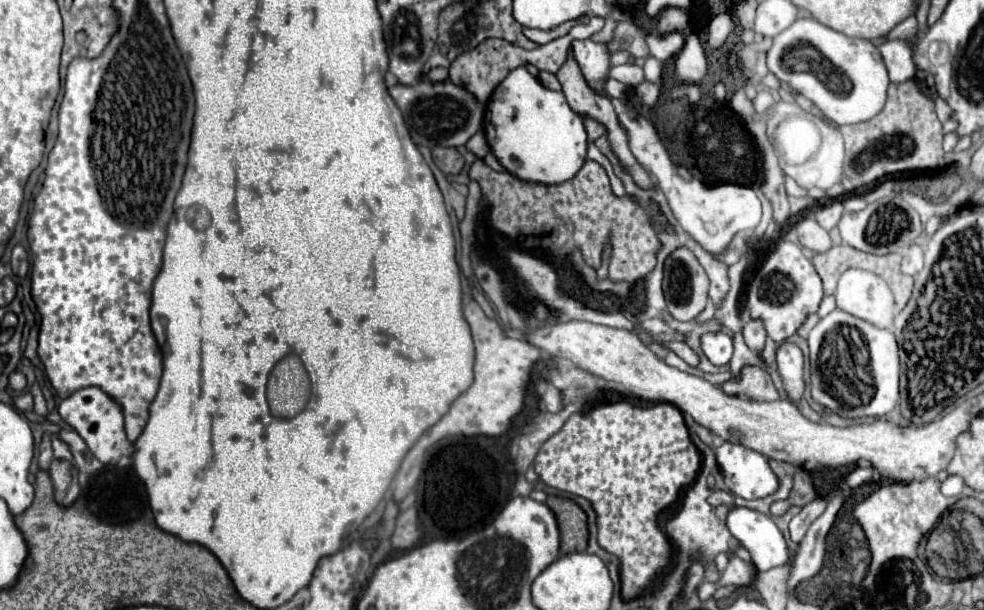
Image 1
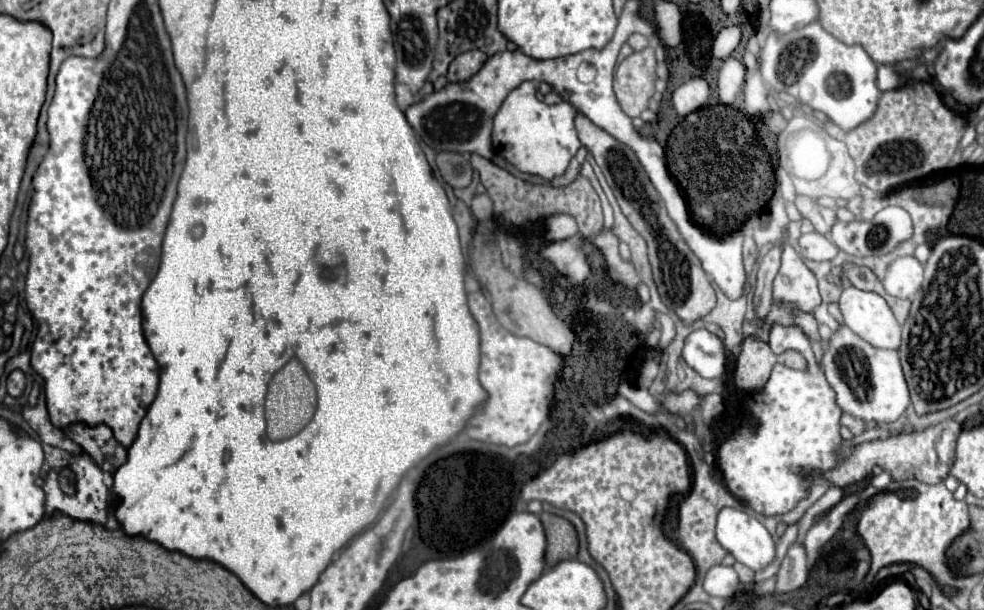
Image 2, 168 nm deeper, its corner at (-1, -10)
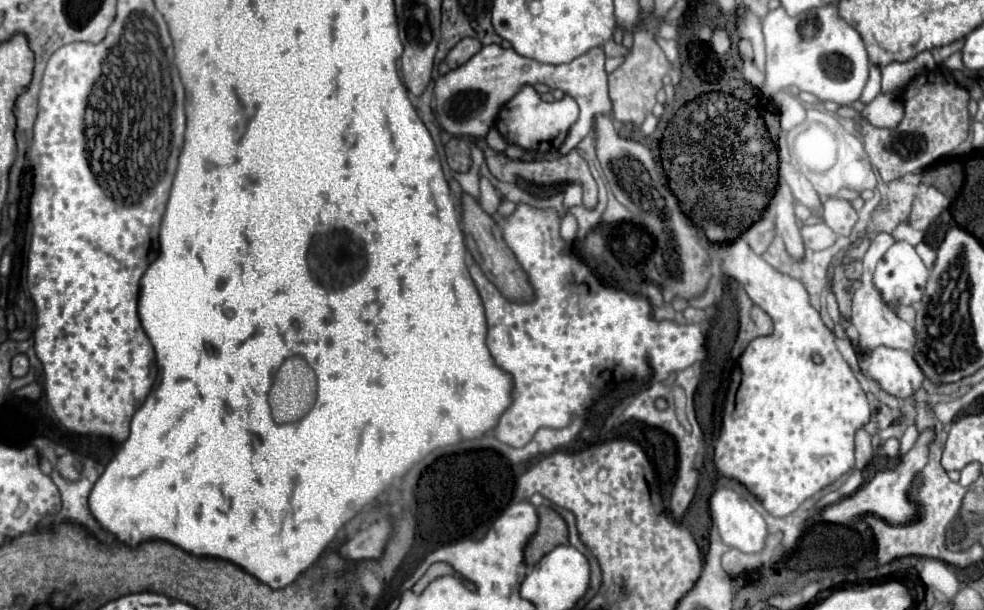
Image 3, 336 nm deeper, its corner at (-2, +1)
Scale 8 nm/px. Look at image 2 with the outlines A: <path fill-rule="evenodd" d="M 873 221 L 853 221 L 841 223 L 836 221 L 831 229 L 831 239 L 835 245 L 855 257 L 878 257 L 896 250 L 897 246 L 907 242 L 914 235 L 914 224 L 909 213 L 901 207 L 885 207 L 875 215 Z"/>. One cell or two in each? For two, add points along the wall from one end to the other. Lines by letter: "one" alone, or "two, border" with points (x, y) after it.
A: one

